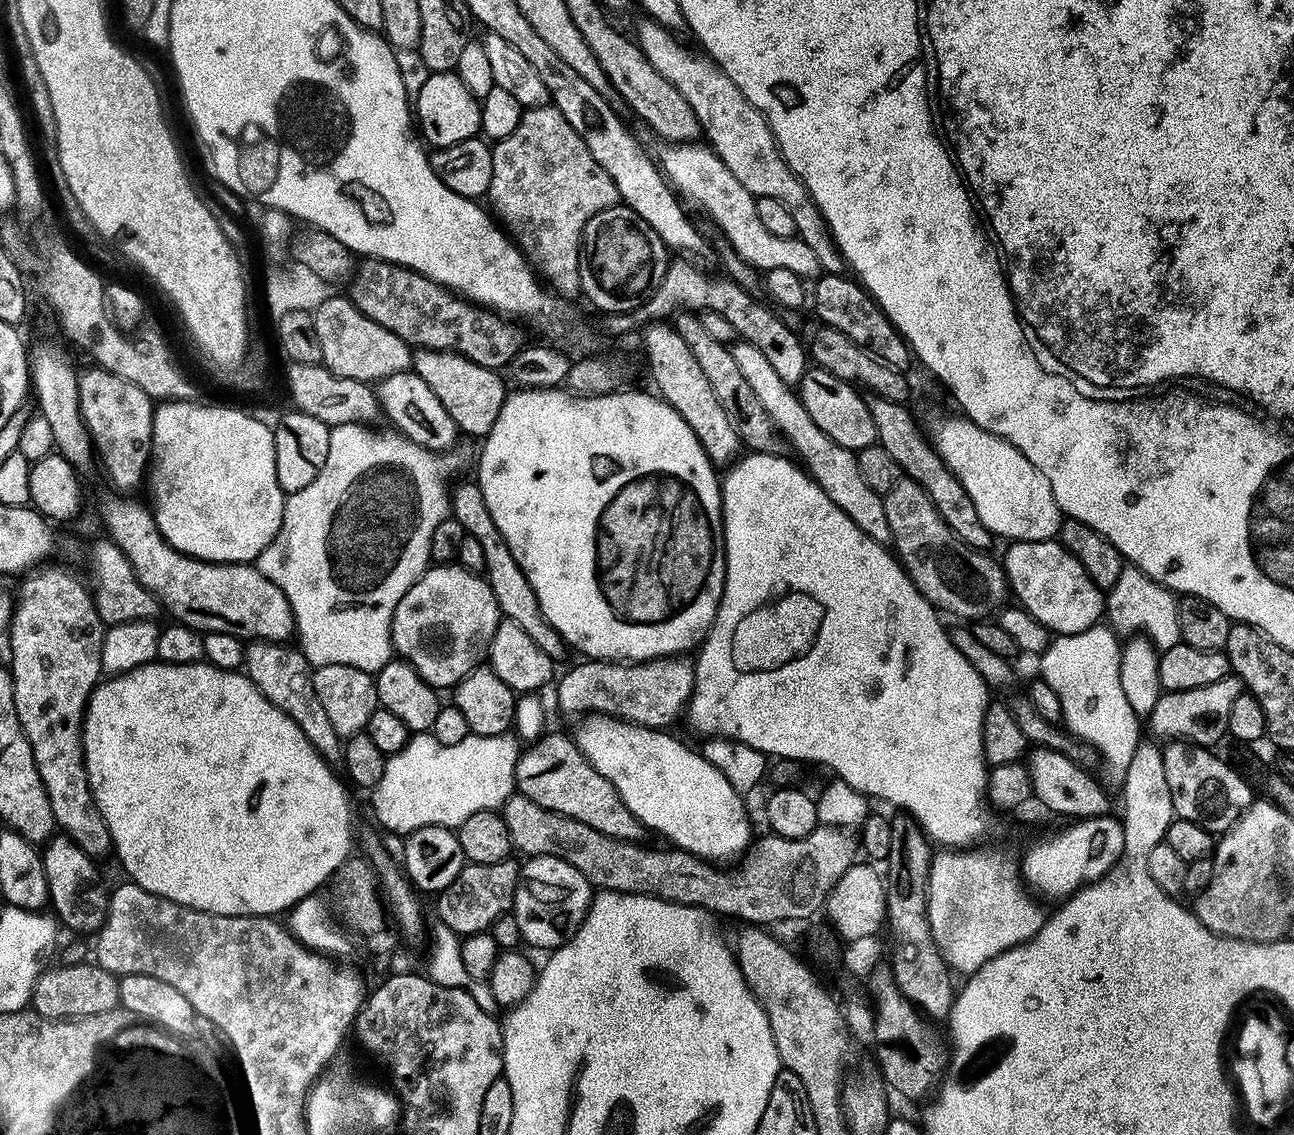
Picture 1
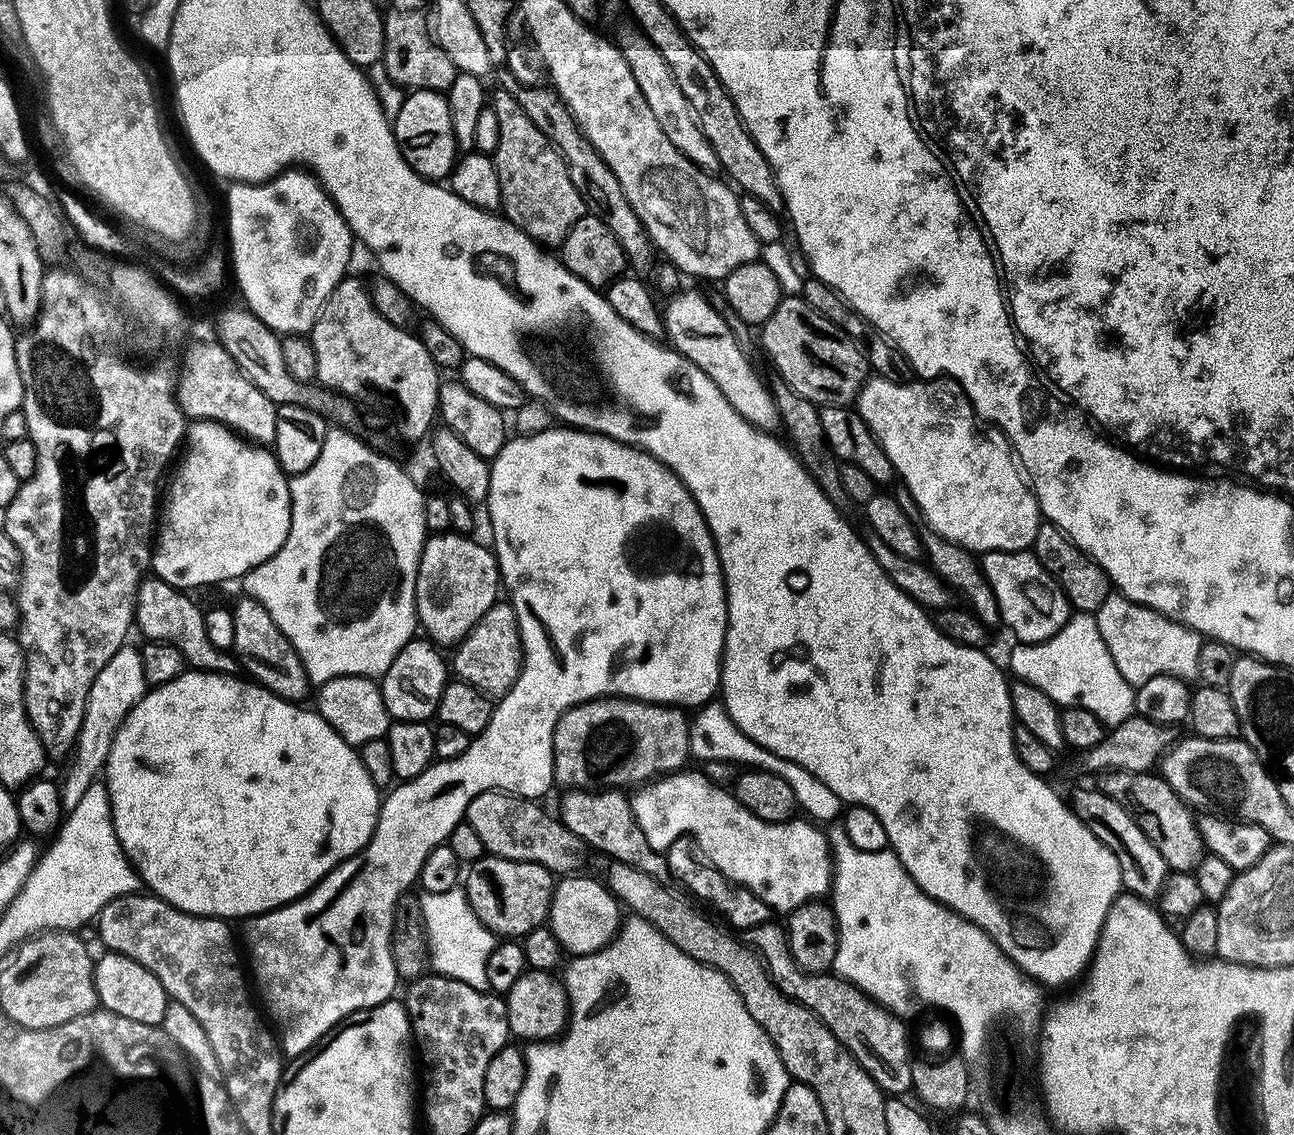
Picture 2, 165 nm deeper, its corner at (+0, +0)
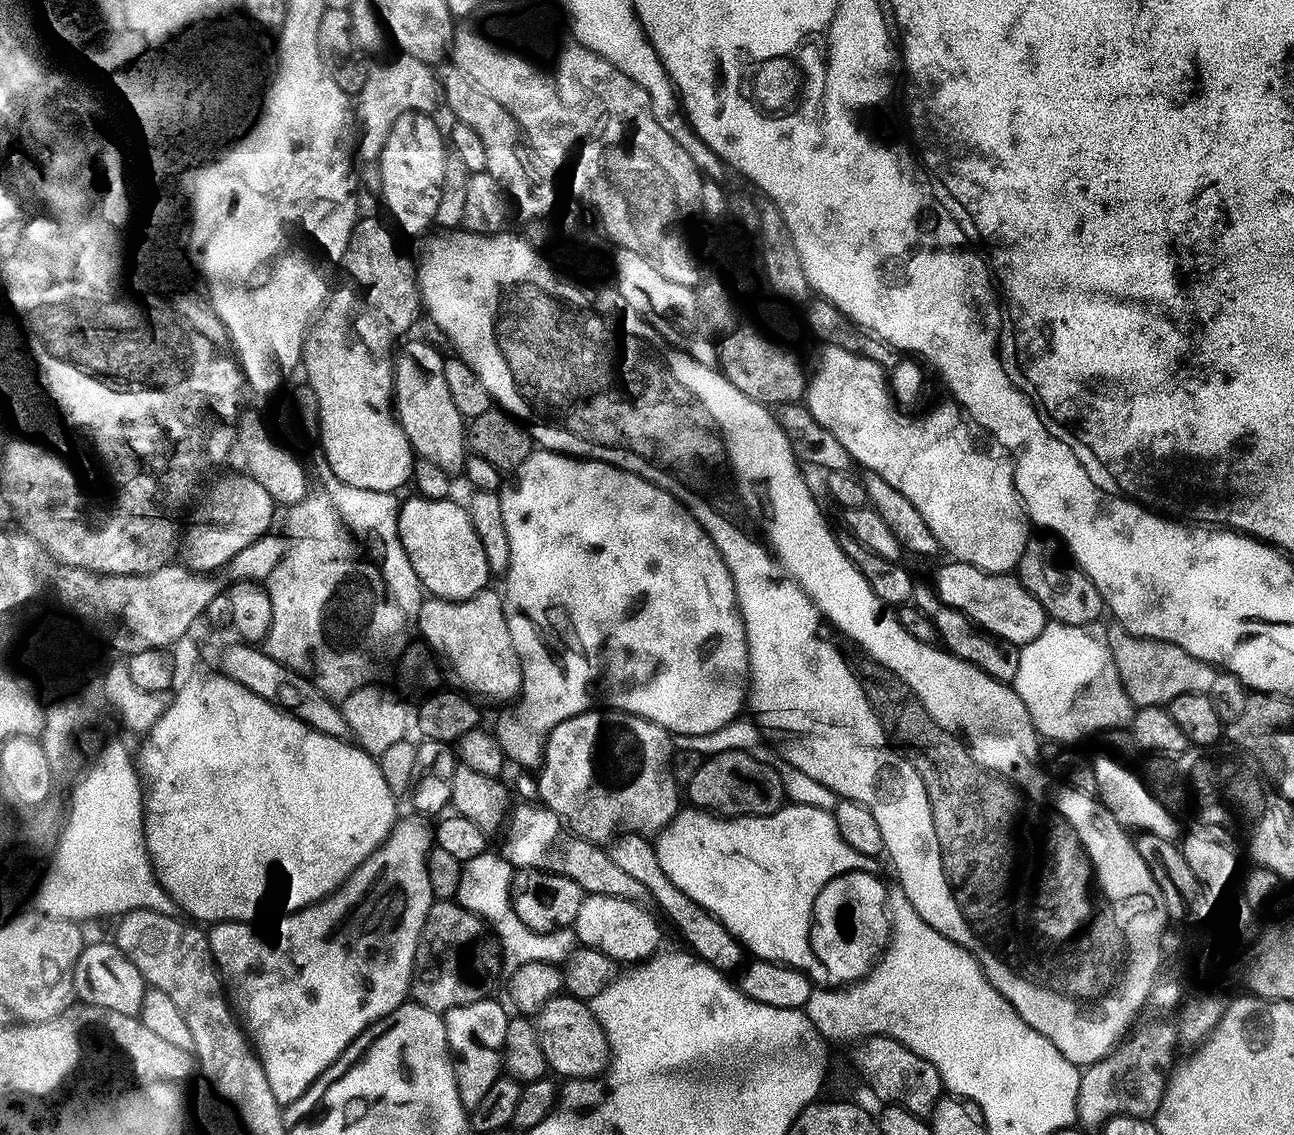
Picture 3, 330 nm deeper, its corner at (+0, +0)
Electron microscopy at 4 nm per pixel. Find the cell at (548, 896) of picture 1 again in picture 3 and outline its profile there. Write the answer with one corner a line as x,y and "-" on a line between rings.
585,895
573,924
577,941
587,948
600,950
612,960
637,964
659,949
660,930
653,916
643,905
609,895

